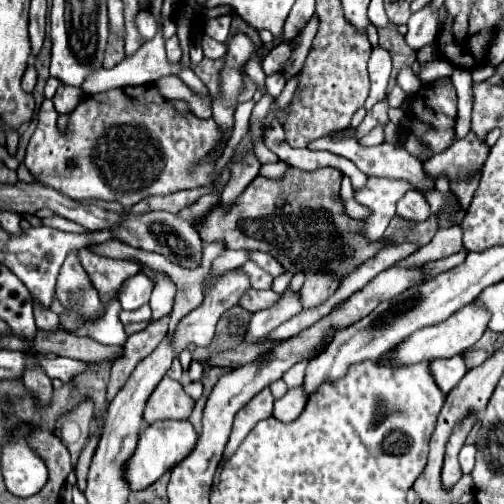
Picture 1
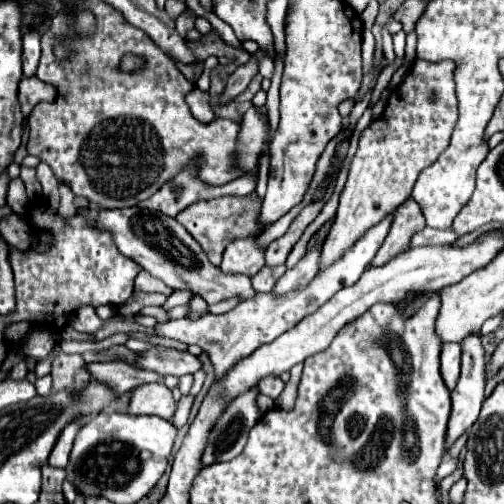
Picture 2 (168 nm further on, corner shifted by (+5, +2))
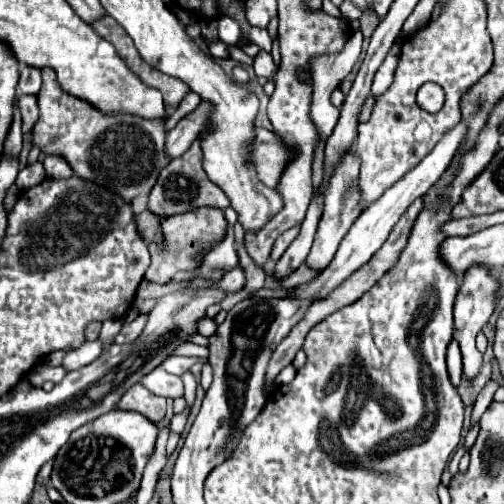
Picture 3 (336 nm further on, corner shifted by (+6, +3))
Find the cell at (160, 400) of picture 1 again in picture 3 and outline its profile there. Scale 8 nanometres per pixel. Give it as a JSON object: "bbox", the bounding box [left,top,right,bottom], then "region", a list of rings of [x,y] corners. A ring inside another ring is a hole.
{"bbox":[118,383,166,423],"region":[[[140,383],[132,385],[124,397],[118,403],[118,409],[124,411],[136,411],[142,413],[144,417],[148,417],[154,423],[160,423],[166,415],[166,399],[162,397],[154,397],[154,393],[150,393],[148,389],[144,389]]]}

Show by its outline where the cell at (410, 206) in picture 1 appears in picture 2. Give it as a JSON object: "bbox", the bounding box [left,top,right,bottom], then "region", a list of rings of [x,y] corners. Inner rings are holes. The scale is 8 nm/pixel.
{"bbox":[371,198,425,266],"region":[[[407,198],[407,202],[399,206],[399,214],[395,214],[395,222],[389,230],[389,236],[385,238],[383,246],[371,260],[371,266],[385,266],[391,258],[409,250],[411,236],[423,228],[425,228],[425,218],[423,212],[419,210],[419,204],[413,198]]]}

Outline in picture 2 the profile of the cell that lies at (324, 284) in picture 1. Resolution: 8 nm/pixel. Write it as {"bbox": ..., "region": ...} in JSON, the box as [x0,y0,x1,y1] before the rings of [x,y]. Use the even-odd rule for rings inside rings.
{"bbox":[321,58,457,268],"region":[[[417,58],[411,64],[411,70],[407,72],[405,80],[397,88],[391,90],[381,118],[371,122],[361,132],[359,148],[349,164],[349,176],[347,176],[345,188],[341,192],[335,222],[329,230],[329,236],[327,236],[323,252],[321,252],[321,268],[335,262],[335,258],[339,258],[339,254],[343,254],[343,250],[347,250],[347,246],[351,246],[351,242],[355,242],[355,238],[359,238],[359,234],[363,234],[363,230],[369,230],[375,222],[379,222],[379,218],[383,218],[383,214],[391,214],[391,210],[395,210],[395,206],[403,204],[411,196],[411,190],[413,190],[421,170],[431,166],[439,158],[439,154],[443,150],[447,150],[451,130],[455,128],[455,122],[457,122],[455,68],[457,68],[457,64],[453,60],[427,62],[427,60]],[[431,94],[435,94],[437,100],[429,100]]]}

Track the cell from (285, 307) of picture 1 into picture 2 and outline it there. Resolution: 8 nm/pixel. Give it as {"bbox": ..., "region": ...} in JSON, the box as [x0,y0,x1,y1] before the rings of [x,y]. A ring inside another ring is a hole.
{"bbox":[275,240,323,294],"region":[[[323,240],[315,242],[305,256],[295,264],[295,268],[287,270],[283,274],[283,278],[275,284],[275,294],[285,294],[291,290],[299,290],[303,286],[307,286],[319,272],[319,260],[321,260],[321,248],[323,248]]]}

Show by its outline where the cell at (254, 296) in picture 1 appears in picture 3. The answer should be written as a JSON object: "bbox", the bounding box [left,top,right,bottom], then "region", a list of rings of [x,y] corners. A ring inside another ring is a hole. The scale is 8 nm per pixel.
{"bbox":[134,211,164,243],"region":[[[142,211],[142,213],[134,215],[134,223],[138,225],[138,231],[142,233],[142,239],[146,243],[162,241],[162,233],[158,233],[162,221],[164,221],[162,217],[158,217],[156,213],[150,213],[150,211]]]}

